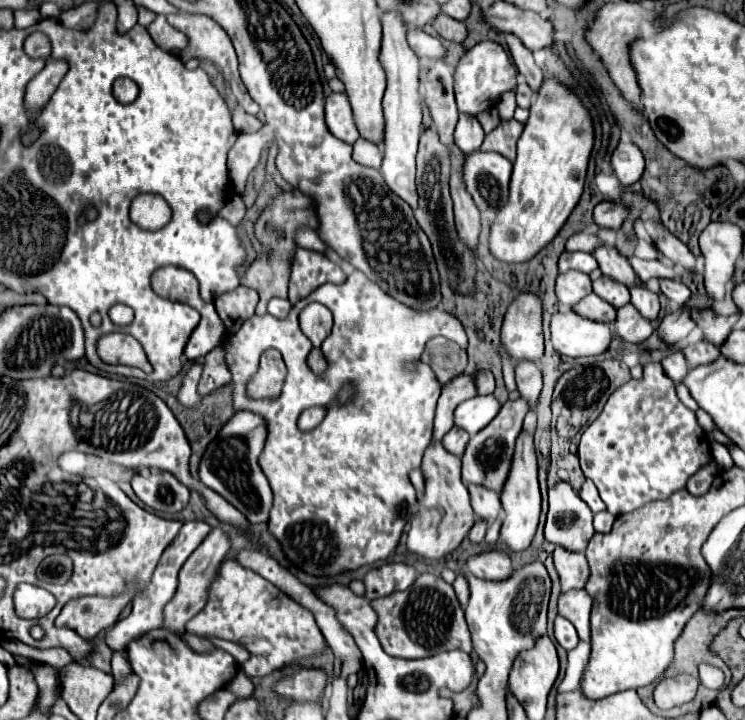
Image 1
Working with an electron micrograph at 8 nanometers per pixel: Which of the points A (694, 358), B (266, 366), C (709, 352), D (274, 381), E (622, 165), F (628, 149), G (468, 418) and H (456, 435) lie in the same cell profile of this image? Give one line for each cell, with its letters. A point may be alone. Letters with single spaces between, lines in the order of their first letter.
A C
B D
E F
G
H

